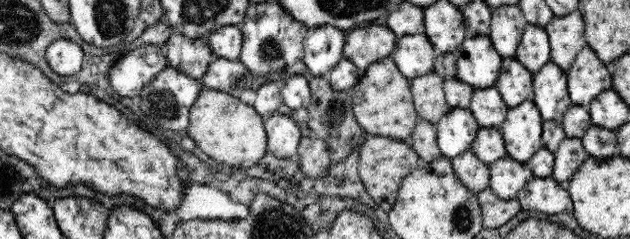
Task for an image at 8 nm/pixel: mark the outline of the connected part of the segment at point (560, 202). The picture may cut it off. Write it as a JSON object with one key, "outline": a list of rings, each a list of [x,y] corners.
{"outline":[[[552,177],[533,178],[517,194],[521,210],[556,214],[571,210],[572,201],[567,187],[557,184]]]}

